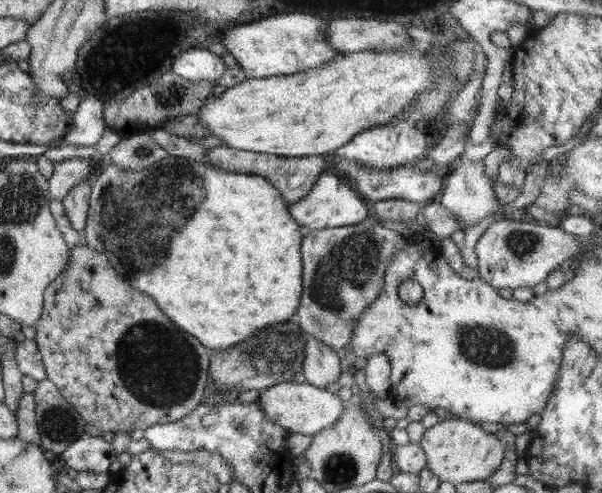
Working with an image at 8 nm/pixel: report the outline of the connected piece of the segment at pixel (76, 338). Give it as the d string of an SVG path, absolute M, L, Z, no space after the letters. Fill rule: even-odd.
M77 243L73 245L73 248L70 248L69 264L67 264L65 272L61 272L61 276L57 276L55 281L47 286L44 293L42 316L37 321L35 327L37 336L35 336L34 340L41 353L47 379L51 380L57 390L64 396L65 401L69 402L77 410L77 413L86 424L99 426L99 428L107 432L130 433L131 430L147 430L154 424L174 423L176 420L183 419L201 404L203 392L205 392L205 386L207 386L207 378L210 374L211 354L203 344L199 344L199 340L195 340L191 334L177 328L157 306L151 296L131 287L127 280L119 276L115 269L110 266L107 256L102 252L89 248L86 244Z

